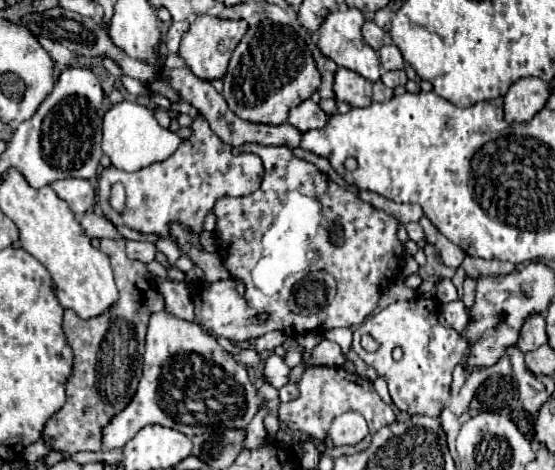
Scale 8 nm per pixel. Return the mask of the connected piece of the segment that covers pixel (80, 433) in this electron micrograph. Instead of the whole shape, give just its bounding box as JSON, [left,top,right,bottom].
[44,238,164,454]

